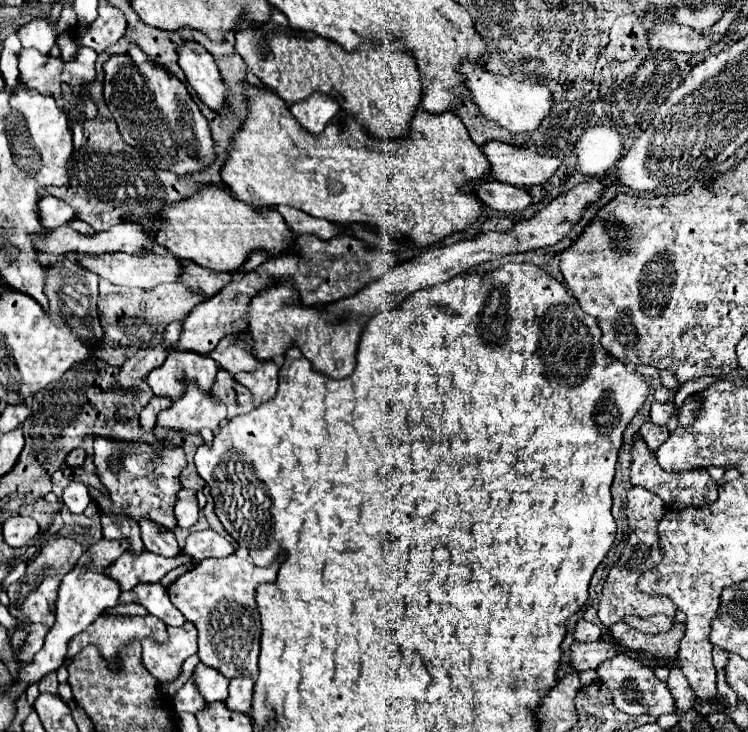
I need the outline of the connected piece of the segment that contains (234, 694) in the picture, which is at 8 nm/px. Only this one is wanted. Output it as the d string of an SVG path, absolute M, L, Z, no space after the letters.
M233 678L229 684L229 698L225 700L229 708L235 708L239 712L251 712L251 704L253 704L253 688L255 688L255 680L253 678Z

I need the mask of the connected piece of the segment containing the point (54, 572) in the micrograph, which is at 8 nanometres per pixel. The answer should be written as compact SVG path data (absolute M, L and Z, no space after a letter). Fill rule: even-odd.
M59 538L53 542L47 542L41 552L33 558L33 562L27 564L27 572L23 578L19 578L17 582L13 582L7 590L9 594L9 614L17 618L17 630L27 632L25 642L21 644L21 648L17 652L13 652L15 656L19 656L19 660L23 662L31 662L33 656L43 648L43 638L49 630L49 626L55 622L55 602L57 602L57 590L61 586L63 576L77 564L77 560L81 558L81 554L87 548L83 544L77 544L69 538ZM19 618L27 618L29 622L23 624ZM27 656L27 660L25 660Z

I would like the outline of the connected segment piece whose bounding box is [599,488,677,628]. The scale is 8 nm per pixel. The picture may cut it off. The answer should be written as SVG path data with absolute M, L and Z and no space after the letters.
M631 488L627 494L627 518L629 518L629 540L623 548L621 558L617 564L609 570L609 576L603 584L603 596L599 600L599 620L605 628L611 628L613 624L621 622L623 616L655 616L655 614L665 614L675 620L677 606L663 596L649 596L641 594L637 588L637 580L657 564L661 564L663 552L659 550L659 536L657 536L657 524L665 516L667 506L649 490L643 488Z

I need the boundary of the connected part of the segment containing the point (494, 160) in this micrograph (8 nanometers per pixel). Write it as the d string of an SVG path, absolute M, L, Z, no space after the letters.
M489 140L481 146L483 154L491 164L489 176L497 182L513 186L533 186L547 182L561 166L559 158L541 156L527 148L517 148L499 140Z

